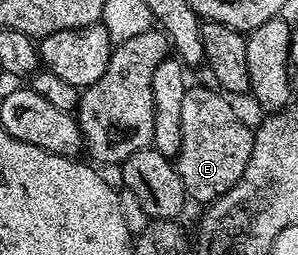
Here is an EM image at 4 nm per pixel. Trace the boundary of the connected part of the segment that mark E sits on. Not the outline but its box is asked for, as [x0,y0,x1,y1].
[175,85,254,204]

